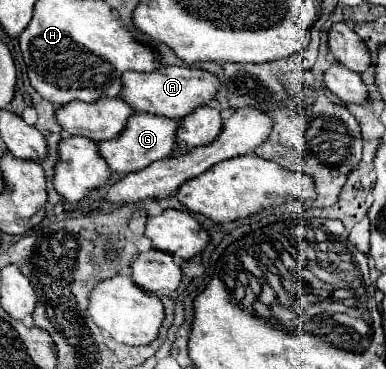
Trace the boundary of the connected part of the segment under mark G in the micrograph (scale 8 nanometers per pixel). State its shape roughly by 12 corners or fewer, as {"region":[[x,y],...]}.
{"region":[[134,114],[100,142],[112,172],[172,156],[180,120]]}

